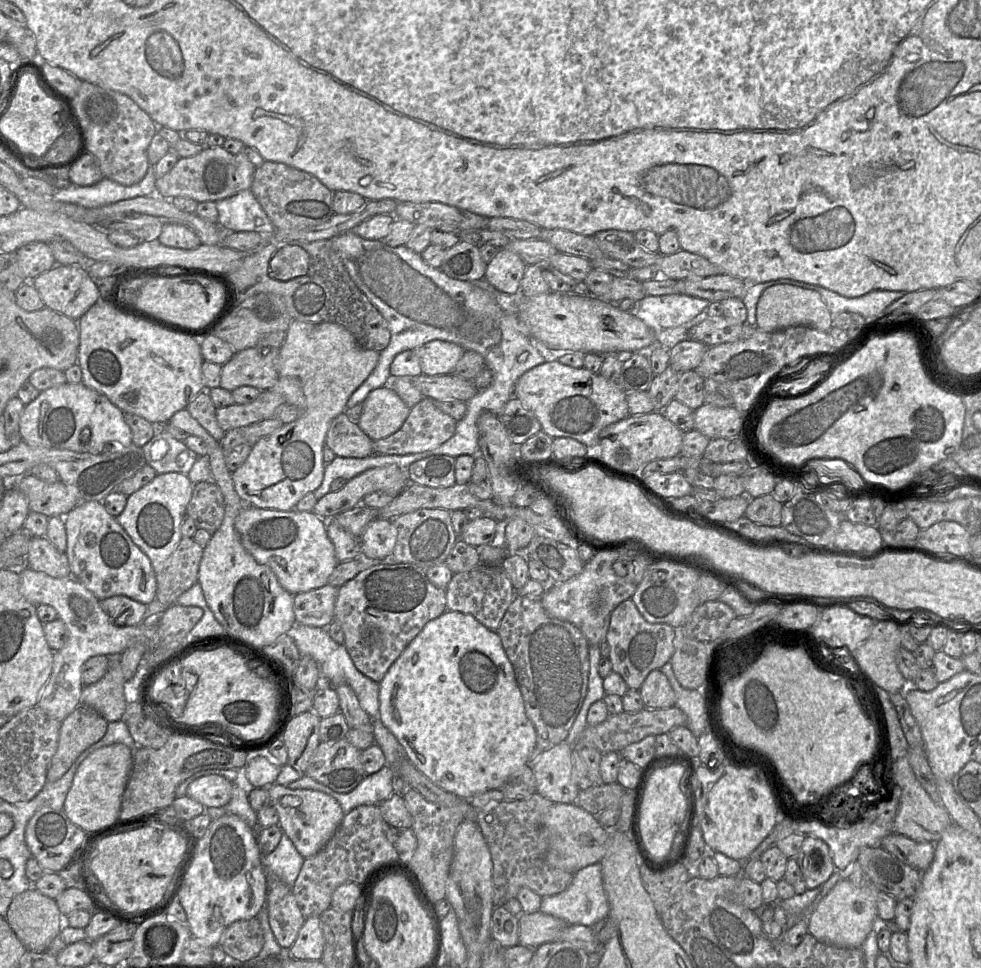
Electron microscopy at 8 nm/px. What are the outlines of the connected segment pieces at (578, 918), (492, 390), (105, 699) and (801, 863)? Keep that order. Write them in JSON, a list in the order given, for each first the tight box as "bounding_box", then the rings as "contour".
[{"bounding_box":[540,863,610,927],"contour":[[[594,863],[577,871],[570,885],[561,893],[542,897],[540,911],[564,920],[568,925],[592,927],[609,915],[610,906],[604,889],[601,865]]]},{"bounding_box":[313,232,546,500],"contour":[[[347,232],[331,238],[332,247],[340,256],[350,278],[367,296],[387,321],[390,331],[388,346],[379,353],[379,360],[368,378],[354,391],[347,401],[347,408],[363,403],[375,389],[390,382],[390,365],[396,355],[405,350],[416,350],[432,340],[443,340],[460,345],[465,350],[474,350],[481,354],[485,366],[493,374],[492,383],[466,401],[467,412],[457,421],[454,435],[435,449],[408,455],[375,454],[365,458],[338,457],[324,468],[321,485],[313,492],[317,500],[330,492],[331,483],[337,478],[347,481],[362,472],[396,465],[402,471],[418,460],[432,455],[448,455],[454,458],[460,455],[479,454],[479,432],[477,420],[484,410],[498,415],[508,400],[514,396],[517,380],[529,369],[546,362],[540,352],[530,343],[527,328],[517,314],[506,313],[493,296],[485,289],[470,281],[454,279],[441,269],[428,265],[420,254],[405,245],[390,247],[380,240],[368,240]]]},{"bounding_box":[80,654,127,723],"contour":[[[121,654],[108,655],[108,659],[106,674],[93,684],[84,685],[80,705],[92,707],[109,723],[122,719],[127,702]]]},{"bounding_box":[795,837,835,889],"contour":[[[805,837],[795,859],[807,889],[819,888],[835,870],[829,846],[816,837]]]}]

